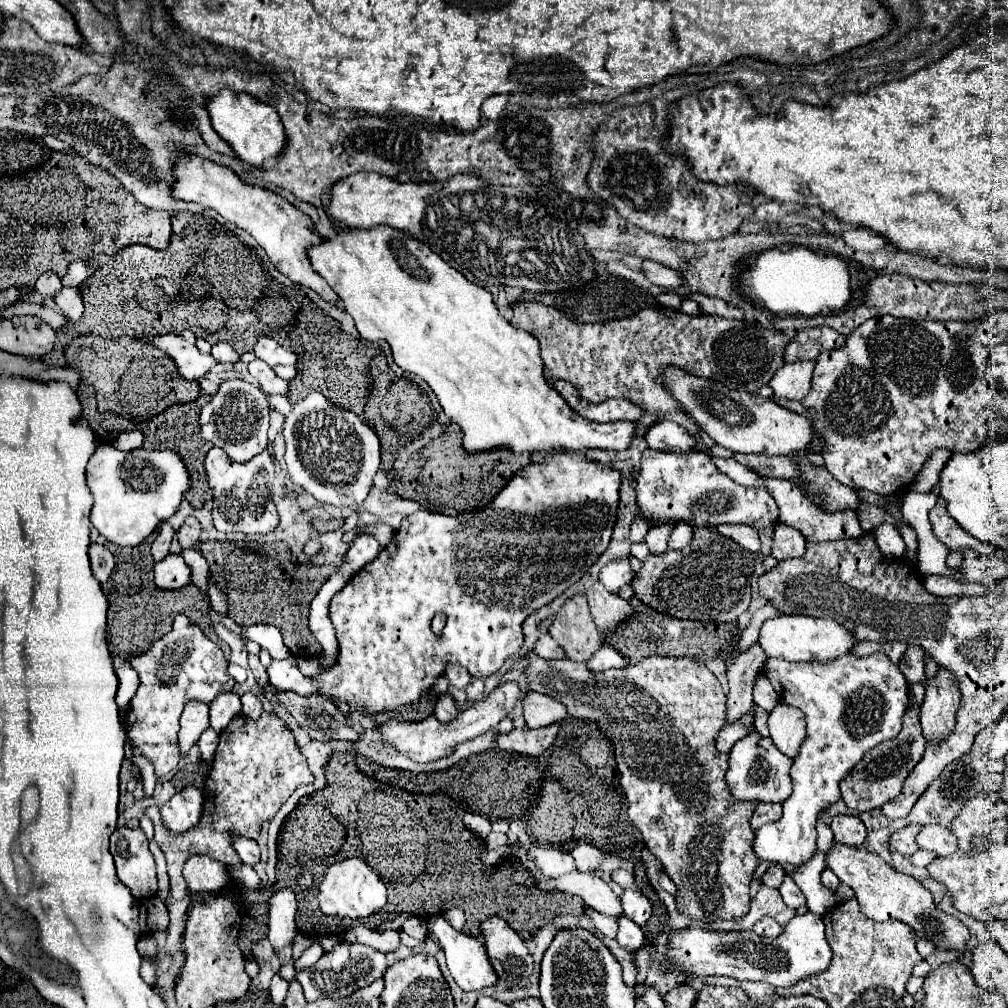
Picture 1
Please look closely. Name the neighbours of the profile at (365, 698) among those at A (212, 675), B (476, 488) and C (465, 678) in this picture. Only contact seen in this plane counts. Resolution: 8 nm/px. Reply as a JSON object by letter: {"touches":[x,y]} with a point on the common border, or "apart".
{"A":"apart","B":{"touches":[479,507]},"C":{"touches":[459,665]}}

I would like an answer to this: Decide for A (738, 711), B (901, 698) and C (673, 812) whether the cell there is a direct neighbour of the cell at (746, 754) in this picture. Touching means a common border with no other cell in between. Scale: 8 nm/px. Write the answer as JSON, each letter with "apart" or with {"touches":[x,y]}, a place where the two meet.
{"A":"apart","B":{"touches":[791,780]},"C":{"touches":[730,790]}}

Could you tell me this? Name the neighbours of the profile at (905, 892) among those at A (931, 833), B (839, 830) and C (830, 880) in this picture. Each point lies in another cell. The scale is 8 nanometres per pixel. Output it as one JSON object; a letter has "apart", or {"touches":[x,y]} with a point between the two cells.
{"A":"apart","B":{"touches":[846,845]},"C":{"touches":[835,873]}}

